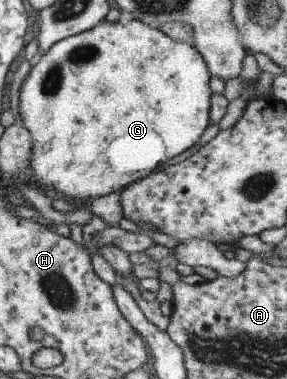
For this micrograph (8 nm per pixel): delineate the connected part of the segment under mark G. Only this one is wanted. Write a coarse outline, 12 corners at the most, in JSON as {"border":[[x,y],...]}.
{"border":[[137,19],[37,55],[29,182],[88,204],[191,148],[209,71]]}

